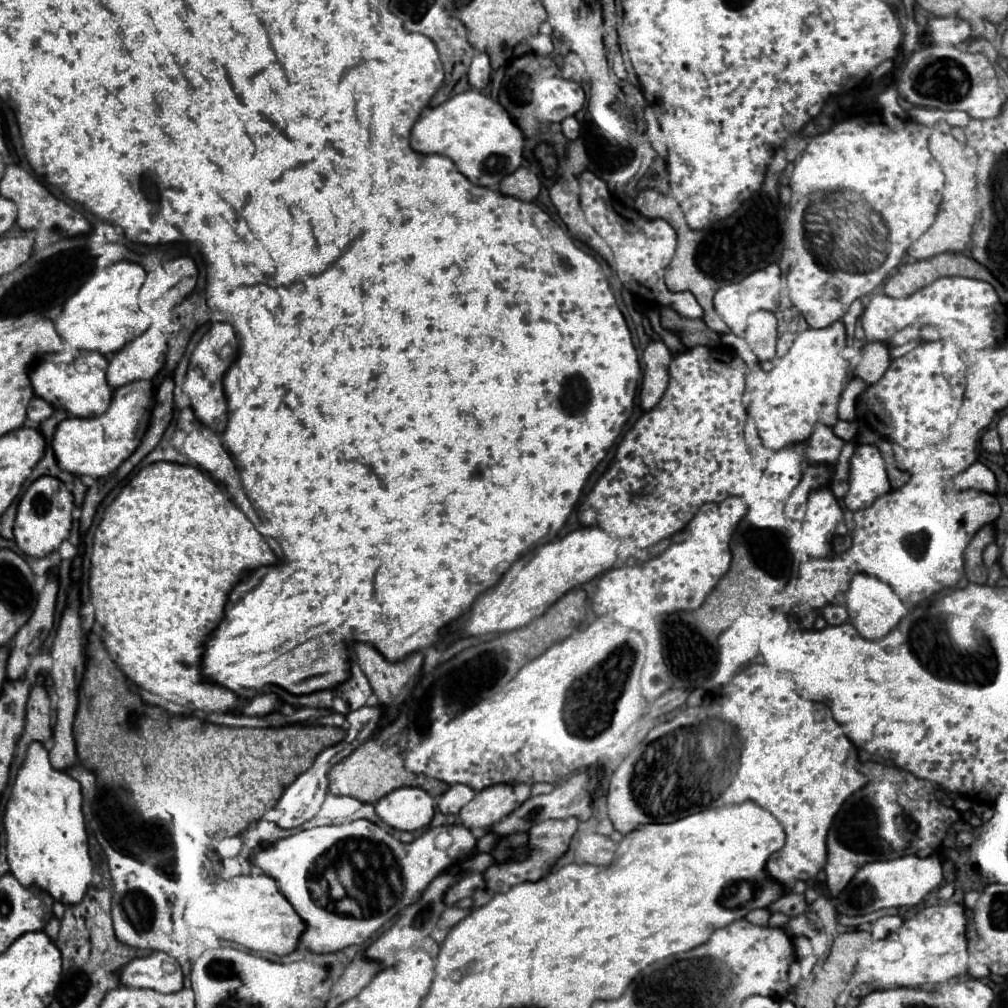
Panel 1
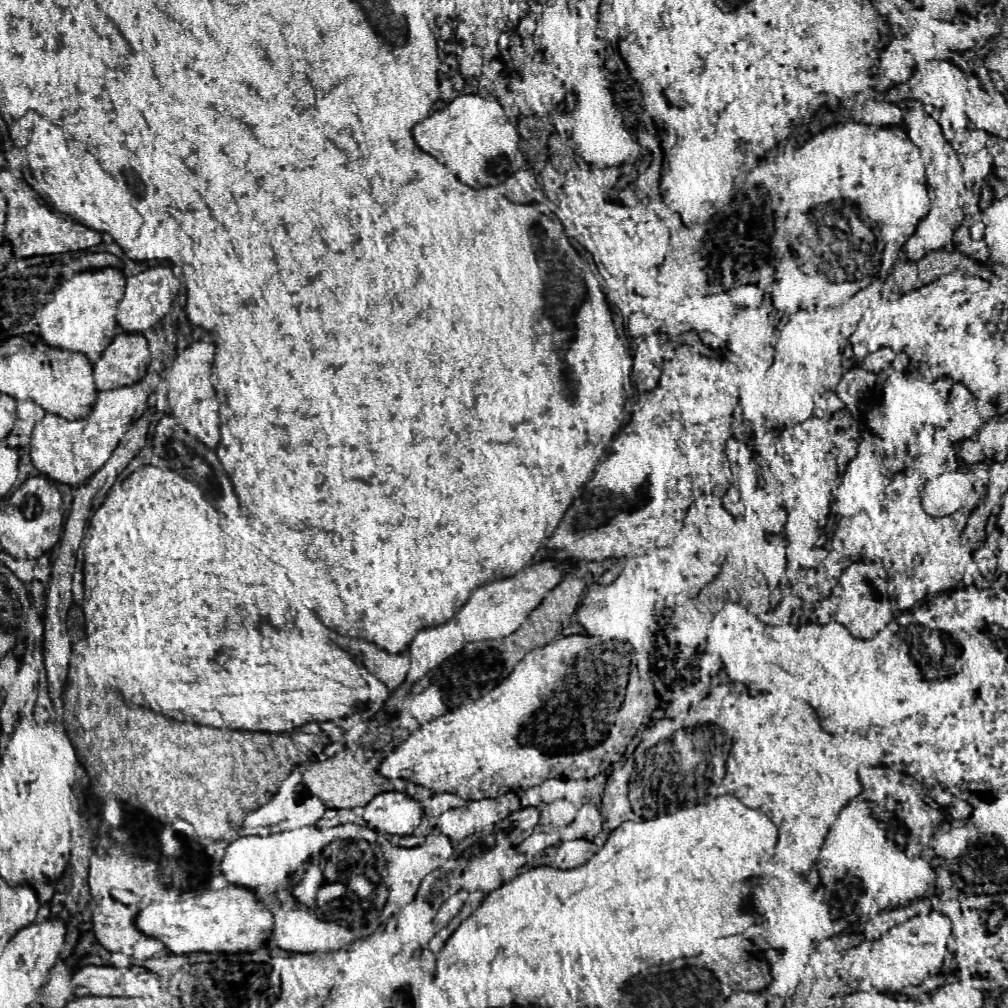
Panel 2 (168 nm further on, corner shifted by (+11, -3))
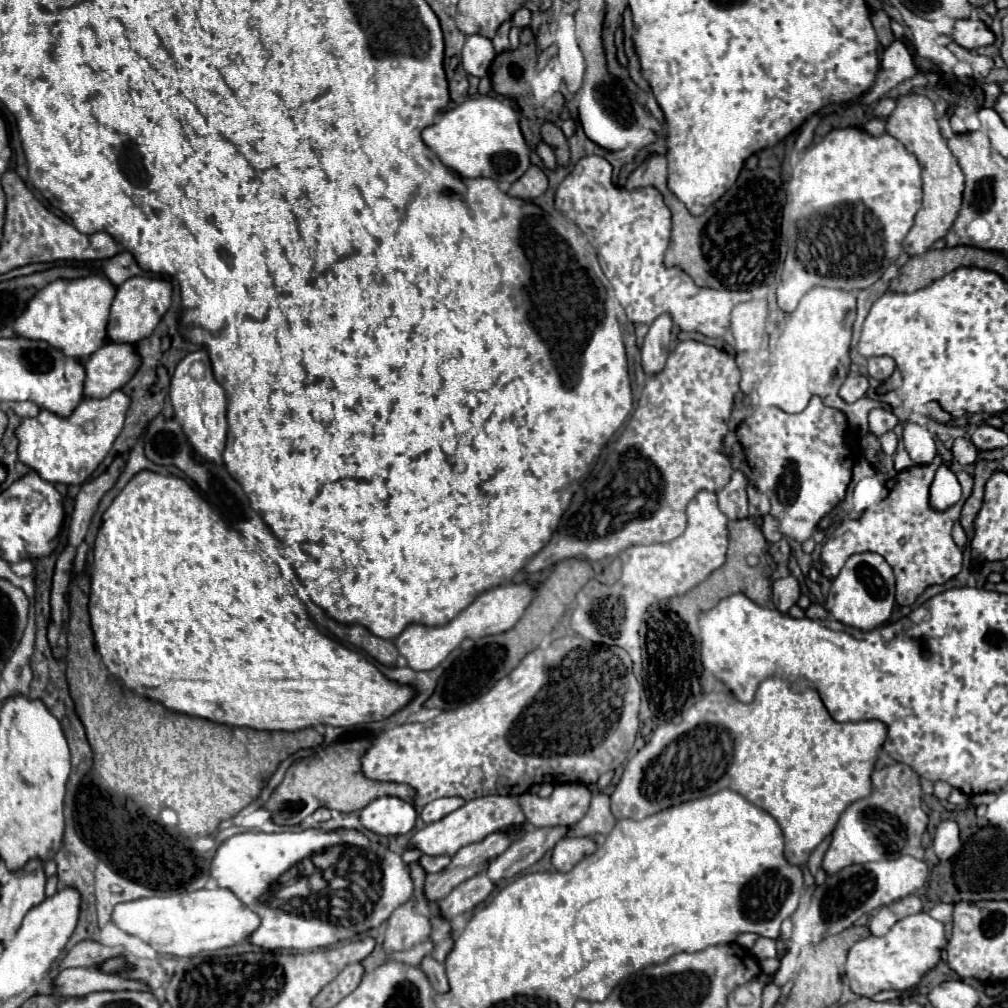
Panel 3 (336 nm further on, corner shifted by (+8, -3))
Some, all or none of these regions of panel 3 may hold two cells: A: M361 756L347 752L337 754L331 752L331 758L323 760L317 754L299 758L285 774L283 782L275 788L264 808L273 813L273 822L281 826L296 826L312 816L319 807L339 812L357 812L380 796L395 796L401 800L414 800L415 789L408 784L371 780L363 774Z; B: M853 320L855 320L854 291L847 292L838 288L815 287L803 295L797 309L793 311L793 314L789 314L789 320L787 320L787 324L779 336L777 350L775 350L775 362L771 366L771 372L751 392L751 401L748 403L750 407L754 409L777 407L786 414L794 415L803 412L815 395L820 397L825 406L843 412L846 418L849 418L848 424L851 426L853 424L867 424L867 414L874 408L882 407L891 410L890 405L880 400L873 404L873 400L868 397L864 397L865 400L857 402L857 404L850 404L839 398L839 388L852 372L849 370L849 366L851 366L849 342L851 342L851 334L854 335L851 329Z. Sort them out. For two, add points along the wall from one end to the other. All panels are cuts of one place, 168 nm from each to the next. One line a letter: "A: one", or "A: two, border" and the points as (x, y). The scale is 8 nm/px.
A: one
B: one

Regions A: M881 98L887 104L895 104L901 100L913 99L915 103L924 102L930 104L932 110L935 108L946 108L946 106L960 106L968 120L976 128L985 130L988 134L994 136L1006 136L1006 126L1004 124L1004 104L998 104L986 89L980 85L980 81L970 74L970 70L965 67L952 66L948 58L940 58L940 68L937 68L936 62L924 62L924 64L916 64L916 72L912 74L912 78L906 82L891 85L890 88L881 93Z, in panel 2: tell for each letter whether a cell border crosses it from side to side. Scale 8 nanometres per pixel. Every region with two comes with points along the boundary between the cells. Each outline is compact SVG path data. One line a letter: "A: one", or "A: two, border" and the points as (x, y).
A: one

